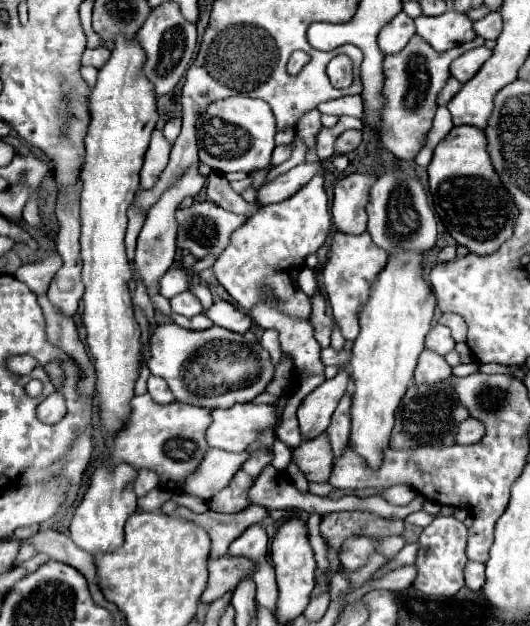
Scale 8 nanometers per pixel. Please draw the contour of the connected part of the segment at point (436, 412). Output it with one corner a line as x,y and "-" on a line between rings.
444,380
438,384
422,384
416,386
414,382
408,386
398,410
396,410
396,424
390,438
390,448
394,450
414,450
418,446
452,446
454,444
454,432
458,430
458,424
466,420
470,412
466,406
460,404
458,394
454,386

